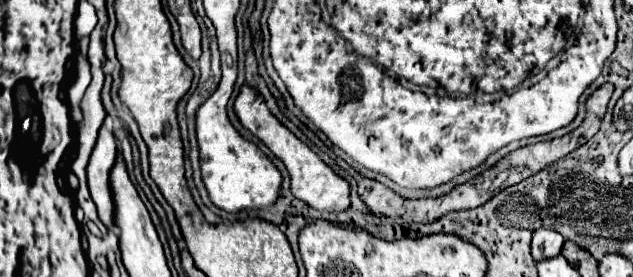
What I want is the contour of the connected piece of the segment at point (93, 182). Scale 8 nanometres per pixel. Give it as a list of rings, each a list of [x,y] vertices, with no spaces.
[[[106,121],[100,129],[98,143],[88,163],[88,187],[96,203],[100,221],[118,235],[116,223],[114,223],[114,199],[112,199],[112,189],[110,189],[110,171],[116,163],[116,155],[118,155],[118,145],[112,133],[112,123]]]

